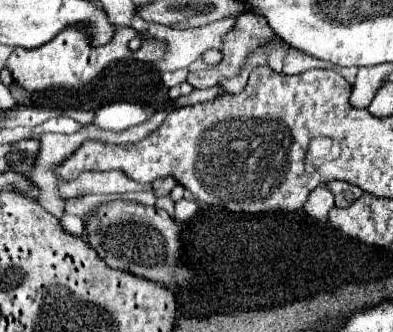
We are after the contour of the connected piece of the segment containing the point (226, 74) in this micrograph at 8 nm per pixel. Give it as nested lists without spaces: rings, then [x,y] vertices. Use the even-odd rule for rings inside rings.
[[[241,13],[241,15],[235,19],[233,29],[223,37],[223,47],[221,47],[223,59],[221,59],[221,63],[213,65],[213,67],[209,67],[209,69],[203,69],[203,71],[193,71],[193,73],[189,73],[187,81],[189,81],[195,89],[205,89],[205,87],[217,85],[221,79],[235,77],[235,75],[239,75],[239,73],[245,69],[249,57],[251,57],[259,47],[267,45],[267,43],[273,41],[273,39],[275,39],[275,37],[273,37],[273,29],[269,27],[269,23],[265,23],[265,19],[261,19],[259,15]]]

